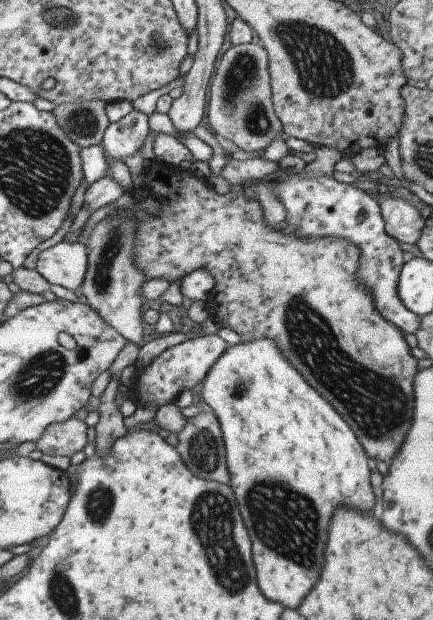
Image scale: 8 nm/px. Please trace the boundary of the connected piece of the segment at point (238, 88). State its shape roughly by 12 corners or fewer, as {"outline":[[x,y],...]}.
{"outline":[[222,54],[204,120],[246,152],[286,136],[273,111],[267,54]]}

